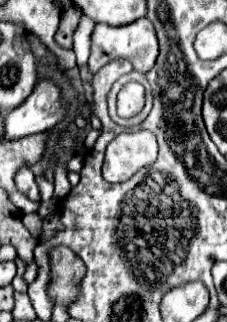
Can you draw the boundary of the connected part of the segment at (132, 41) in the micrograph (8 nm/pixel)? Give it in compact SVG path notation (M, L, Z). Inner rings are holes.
M140 18L134 20L126 26L106 26L106 24L96 24L94 34L92 34L92 54L88 60L90 70L96 74L102 66L106 66L112 60L128 60L134 64L134 70L146 74L158 56L158 40L156 40L156 32L152 28L152 22L148 18Z

